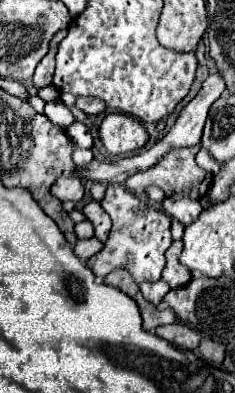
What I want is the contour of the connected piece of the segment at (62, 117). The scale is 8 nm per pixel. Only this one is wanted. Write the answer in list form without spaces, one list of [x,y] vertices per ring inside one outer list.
[[[60,98],[56,101],[47,102],[44,107],[44,112],[53,124],[64,129],[67,129],[75,122],[72,112],[63,104]]]

